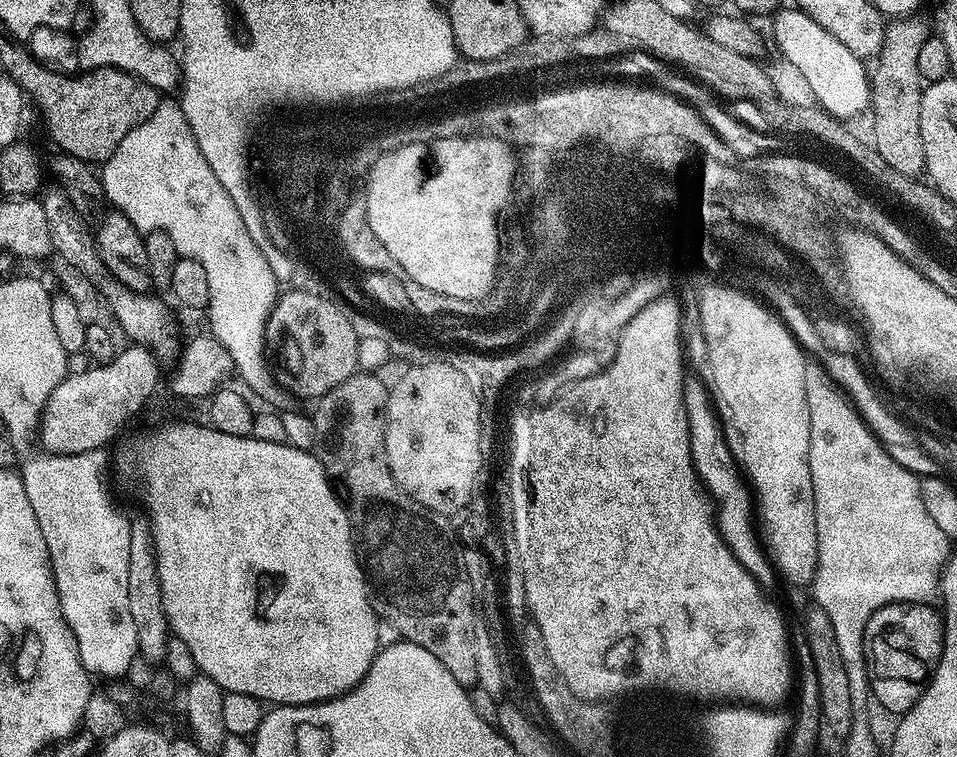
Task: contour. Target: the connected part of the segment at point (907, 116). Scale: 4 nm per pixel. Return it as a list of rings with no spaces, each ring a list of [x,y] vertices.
[[[912,14],[907,18],[896,18],[885,27],[882,50],[870,68],[870,109],[876,147],[887,165],[912,177],[919,177],[924,172],[920,133],[924,88],[918,74],[918,50],[922,50],[922,42],[926,42],[930,35],[929,21],[927,24],[918,17]]]

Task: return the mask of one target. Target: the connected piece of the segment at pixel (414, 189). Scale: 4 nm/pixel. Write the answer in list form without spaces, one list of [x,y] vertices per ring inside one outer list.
[[[444,140],[444,144],[436,141],[426,141],[425,144],[412,144],[394,149],[393,152],[380,157],[377,164],[371,169],[369,179],[369,222],[370,228],[390,250],[390,258],[400,264],[400,271],[413,284],[422,286],[434,294],[450,295],[453,299],[461,302],[476,302],[481,292],[486,293],[488,285],[491,284],[492,276],[490,270],[496,263],[496,224],[495,220],[499,217],[498,209],[504,204],[504,196],[509,192],[513,181],[517,179],[518,160],[510,158],[508,148],[504,144],[496,144],[496,140]]]

